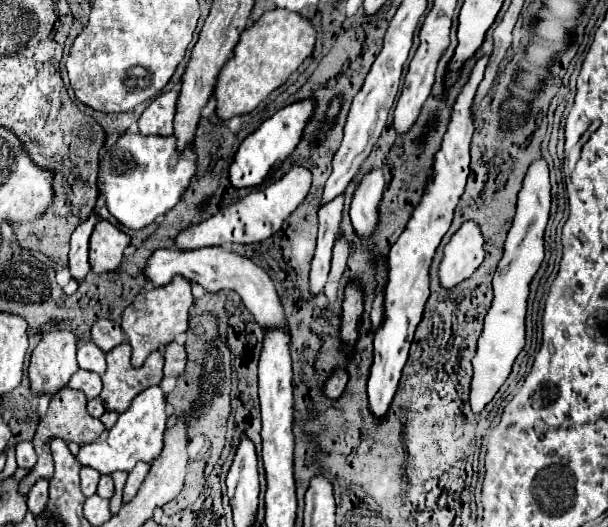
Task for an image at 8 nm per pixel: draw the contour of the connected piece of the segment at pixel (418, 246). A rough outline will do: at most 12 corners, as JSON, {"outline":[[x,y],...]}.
{"outline":[[462,87],[432,181],[388,253],[368,407],[384,421],[430,297],[430,265],[470,173]]}

